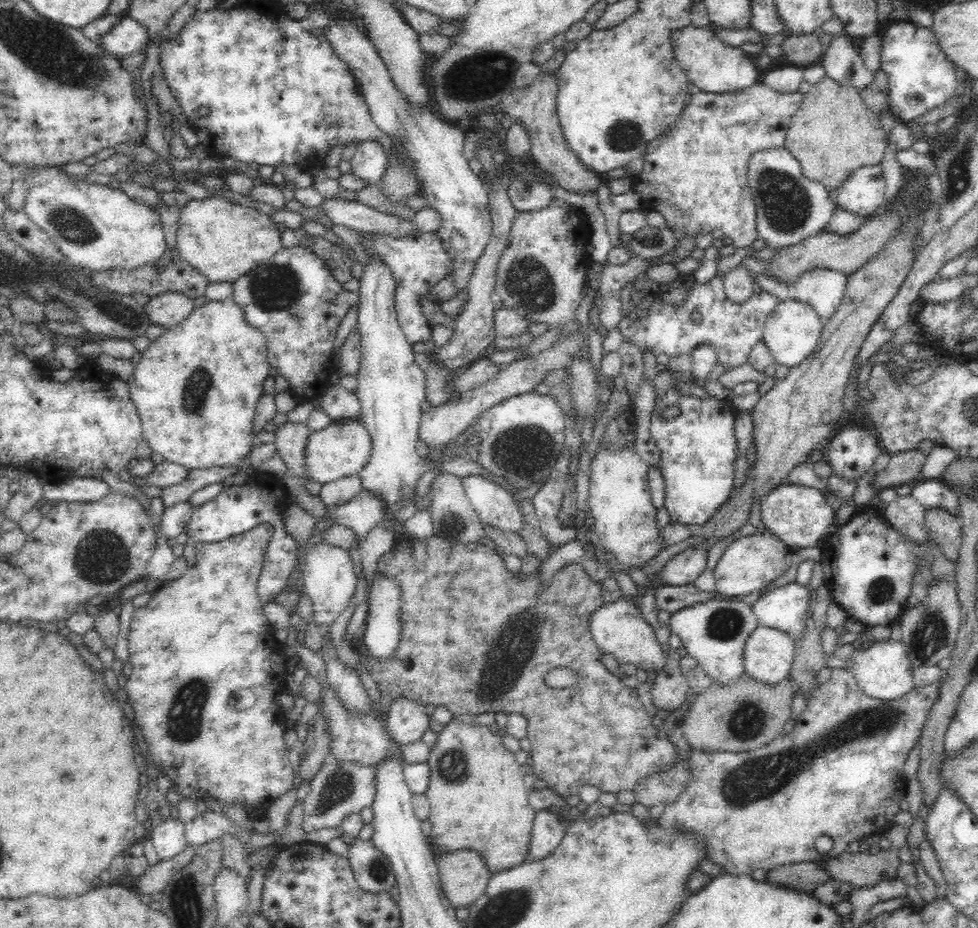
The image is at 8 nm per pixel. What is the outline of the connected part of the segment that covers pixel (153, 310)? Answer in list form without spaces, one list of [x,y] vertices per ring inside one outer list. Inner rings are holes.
[[[160,292],[146,302],[144,312],[152,324],[162,325],[165,329],[180,324],[194,310],[193,298],[182,292]]]

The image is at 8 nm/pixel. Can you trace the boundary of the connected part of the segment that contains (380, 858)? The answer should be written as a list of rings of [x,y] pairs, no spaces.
[[[356,839],[349,847],[349,863],[358,886],[368,893],[388,892],[397,883],[390,859],[370,841]]]

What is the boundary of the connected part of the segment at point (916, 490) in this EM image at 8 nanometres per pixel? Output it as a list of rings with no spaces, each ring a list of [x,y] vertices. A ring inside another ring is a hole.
[[[939,479],[916,480],[911,496],[925,509],[940,507],[958,515],[960,519],[959,501],[955,490]]]

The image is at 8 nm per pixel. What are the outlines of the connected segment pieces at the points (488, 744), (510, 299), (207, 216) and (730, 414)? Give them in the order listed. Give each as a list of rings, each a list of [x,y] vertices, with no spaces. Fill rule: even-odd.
[[[467,713],[454,714],[451,720],[444,724],[442,731],[436,734],[436,742],[430,747],[430,754],[428,754],[428,760],[426,760],[428,767],[430,767],[430,782],[425,792],[426,797],[430,801],[429,820],[432,823],[429,841],[431,844],[436,844],[436,846],[440,846],[440,848],[444,848],[447,851],[456,851],[462,848],[477,850],[484,859],[488,870],[493,874],[512,868],[525,861],[531,843],[531,828],[533,827],[533,820],[537,811],[530,806],[530,790],[526,789],[524,785],[524,781],[522,780],[523,773],[520,771],[521,764],[516,761],[514,753],[506,749],[506,746],[502,742],[502,736],[492,731],[487,724],[474,722],[472,716],[472,714]]]
[[[555,198],[547,207],[526,212],[517,212],[516,220],[508,237],[508,244],[498,261],[494,296],[500,298],[503,307],[515,310],[522,318],[531,322],[542,323],[546,328],[563,328],[576,320],[576,310],[584,299],[583,288],[586,286],[586,270],[580,262],[587,252],[590,242],[589,225],[583,221],[579,210],[570,203]]]
[[[222,198],[190,199],[179,212],[177,251],[182,261],[202,273],[208,284],[234,282],[283,246],[281,230],[266,213]]]
[[[676,387],[669,388],[663,397],[655,398],[649,432],[659,451],[658,469],[664,478],[666,492],[663,507],[670,516],[670,523],[702,525],[731,496],[734,489],[734,463],[737,459],[735,416],[734,406],[726,400],[715,400],[713,397],[700,400],[692,395],[678,395]],[[670,406],[678,407],[679,414],[672,420],[665,420],[663,413]]]

